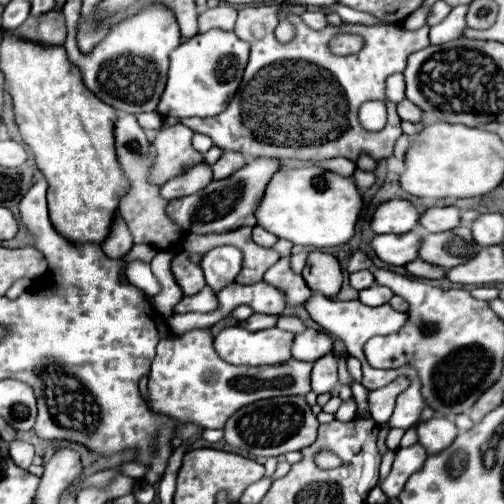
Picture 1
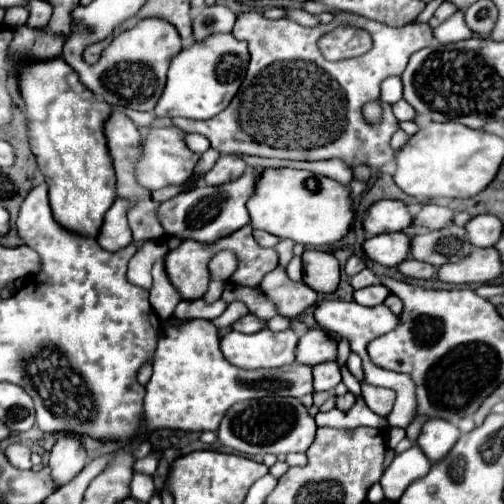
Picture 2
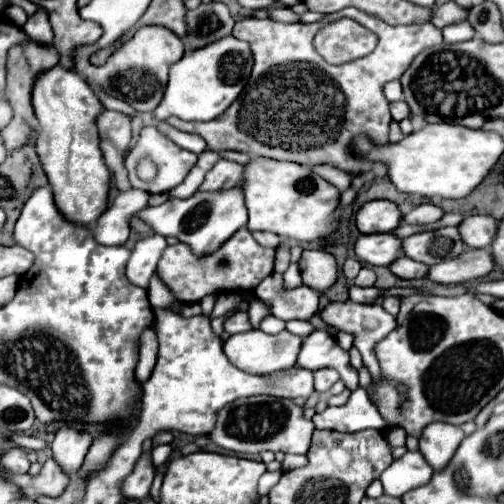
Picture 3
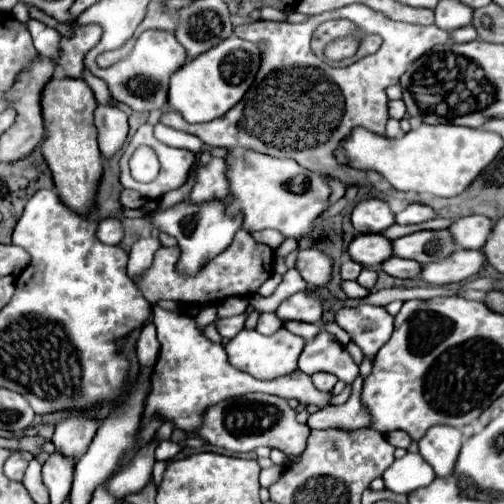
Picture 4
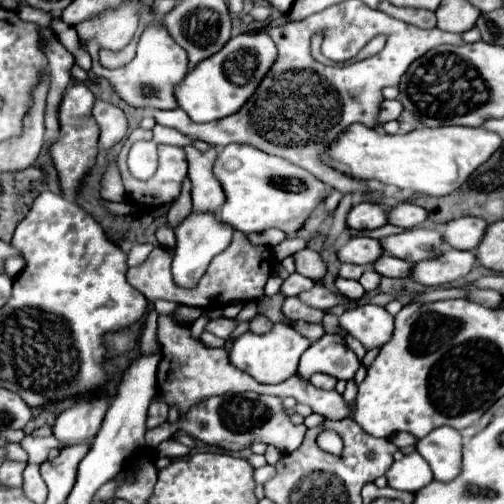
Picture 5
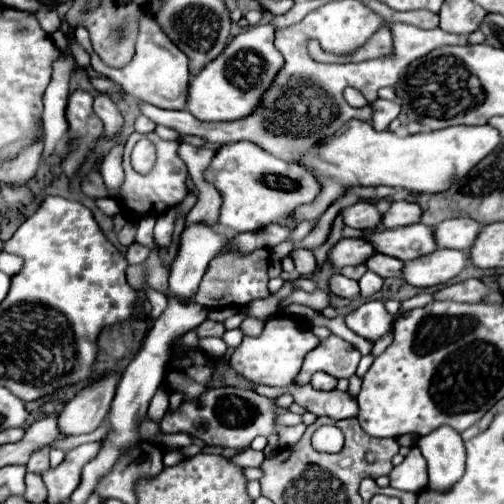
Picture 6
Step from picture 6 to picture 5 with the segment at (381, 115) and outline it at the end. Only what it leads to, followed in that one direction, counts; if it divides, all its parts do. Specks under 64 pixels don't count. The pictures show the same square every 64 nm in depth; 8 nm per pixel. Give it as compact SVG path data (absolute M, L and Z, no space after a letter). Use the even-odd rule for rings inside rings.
M384 100L382 110L380 110L380 122L388 122L388 120L396 120L402 114L402 102L400 100Z

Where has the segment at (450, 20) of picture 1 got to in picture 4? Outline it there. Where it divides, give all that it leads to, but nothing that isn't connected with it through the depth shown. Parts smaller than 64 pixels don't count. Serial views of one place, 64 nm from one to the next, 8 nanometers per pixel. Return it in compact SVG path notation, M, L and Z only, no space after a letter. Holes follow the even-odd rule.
M462 26L450 32L450 42L470 42L476 38L476 30L472 26Z

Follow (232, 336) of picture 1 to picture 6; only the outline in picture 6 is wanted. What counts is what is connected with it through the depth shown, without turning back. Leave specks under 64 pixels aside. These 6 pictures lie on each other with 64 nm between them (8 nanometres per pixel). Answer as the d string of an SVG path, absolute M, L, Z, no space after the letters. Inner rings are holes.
M276 316L276 318L266 322L266 328L264 328L264 332L260 336L256 336L256 338L244 336L240 346L230 356L228 364L238 374L242 374L244 378L248 378L252 382L266 384L266 386L284 386L284 384L290 384L292 380L296 380L304 356L318 342L320 340L310 330L300 328L300 324L294 318L290 318L290 316Z

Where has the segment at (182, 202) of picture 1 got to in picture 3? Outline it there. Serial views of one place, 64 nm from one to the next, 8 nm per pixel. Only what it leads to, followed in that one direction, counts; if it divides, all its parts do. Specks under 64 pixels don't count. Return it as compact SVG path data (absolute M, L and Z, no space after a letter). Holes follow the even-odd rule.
M238 186L228 188L228 190L214 190L214 192L194 192L190 198L182 200L182 198L172 198L160 206L148 206L144 210L138 212L142 220L146 220L156 234L162 236L174 236L180 242L188 244L196 256L204 256L208 252L214 252L216 248L220 248L220 244L224 244L224 240L228 240L236 230L240 230L242 226L246 226L248 222L248 214L246 214L246 206L244 206L244 192Z

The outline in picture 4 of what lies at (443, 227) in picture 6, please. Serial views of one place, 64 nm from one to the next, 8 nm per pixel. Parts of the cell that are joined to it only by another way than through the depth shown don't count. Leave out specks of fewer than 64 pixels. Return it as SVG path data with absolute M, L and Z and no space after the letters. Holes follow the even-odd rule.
M464 216L450 226L452 236L456 236L456 244L460 244L460 248L472 250L480 250L486 244L492 228L494 220L486 216Z

